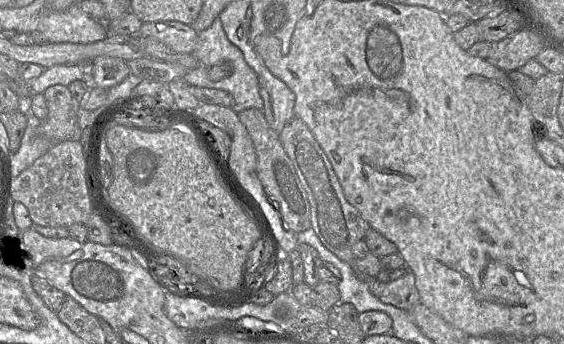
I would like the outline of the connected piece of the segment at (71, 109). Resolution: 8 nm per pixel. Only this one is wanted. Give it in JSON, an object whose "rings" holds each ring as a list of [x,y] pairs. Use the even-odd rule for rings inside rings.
{"rings":[[[56,84],[44,91],[48,106],[47,117],[39,122],[39,133],[52,142],[52,147],[66,140],[79,140],[78,106],[68,86]]]}

